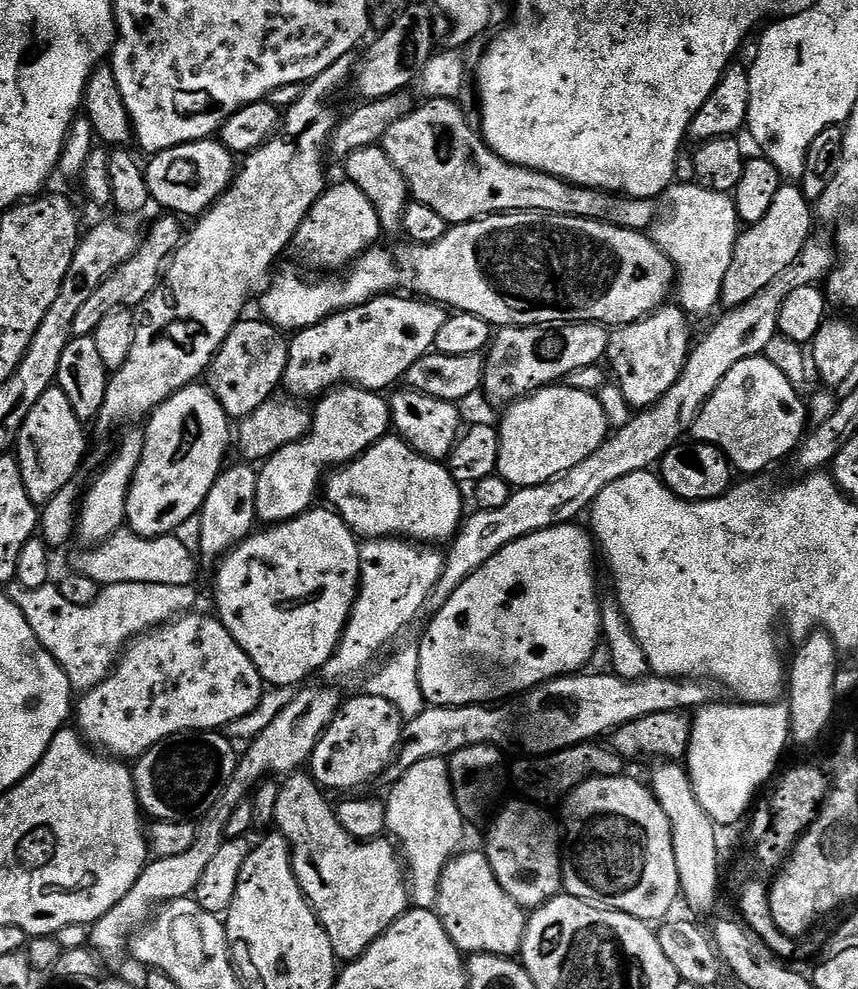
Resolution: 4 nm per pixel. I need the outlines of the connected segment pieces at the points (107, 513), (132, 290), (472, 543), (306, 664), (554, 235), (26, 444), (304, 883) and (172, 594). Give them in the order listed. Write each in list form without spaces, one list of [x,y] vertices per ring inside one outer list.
[[[128,430],[120,440],[116,453],[108,460],[108,465],[97,474],[89,486],[88,492],[83,493],[80,501],[80,510],[76,522],[76,536],[84,543],[84,546],[95,546],[108,540],[116,531],[125,527],[128,515],[126,514],[126,502],[128,491],[132,485],[134,470],[138,468],[138,462],[142,458],[142,446],[144,445],[143,431]]]
[[[160,214],[160,217],[153,222],[148,228],[148,234],[143,236],[139,241],[136,253],[134,253],[127,262],[122,266],[114,269],[106,278],[106,282],[102,282],[102,286],[98,286],[98,290],[94,290],[94,294],[90,294],[90,299],[78,310],[78,314],[74,318],[73,336],[95,336],[98,326],[102,322],[102,318],[106,318],[106,314],[117,310],[136,310],[139,304],[147,305],[149,303],[148,295],[155,290],[156,287],[161,287],[162,277],[166,272],[166,265],[169,263],[170,257],[182,243],[182,231],[180,232],[181,221],[172,214]]]
[[[819,234],[813,235],[806,242],[802,254],[798,254],[798,258],[794,258],[794,262],[786,266],[786,270],[782,270],[782,274],[778,274],[778,278],[774,278],[766,290],[756,294],[750,302],[727,311],[727,315],[701,340],[699,337],[678,382],[659,397],[661,400],[656,408],[649,412],[637,411],[631,417],[630,424],[609,435],[604,445],[594,450],[586,462],[578,462],[578,466],[574,466],[574,470],[565,476],[557,476],[546,484],[515,489],[510,502],[498,506],[498,510],[473,511],[473,516],[471,513],[461,523],[460,531],[451,541],[452,549],[447,549],[444,569],[432,591],[431,607],[438,609],[446,606],[450,594],[454,594],[454,590],[458,590],[458,586],[462,586],[462,582],[474,574],[474,570],[490,562],[498,550],[510,546],[510,542],[555,524],[573,523],[580,518],[576,516],[583,512],[585,515],[591,509],[598,494],[602,494],[610,482],[618,482],[618,478],[626,478],[626,474],[647,472],[659,465],[660,459],[670,449],[677,447],[683,441],[680,440],[683,436],[687,437],[691,433],[702,406],[706,406],[710,394],[718,390],[718,382],[722,382],[722,378],[726,378],[726,374],[730,374],[738,362],[764,355],[770,338],[777,336],[780,331],[778,314],[782,314],[782,302],[786,302],[786,297],[794,294],[794,290],[802,290],[802,286],[807,284],[819,285],[832,271],[837,259],[833,241],[823,240]]]
[[[320,507],[283,524],[265,527],[265,532],[253,531],[217,567],[220,568],[216,572],[218,619],[230,630],[234,642],[246,650],[268,686],[300,686],[307,676],[315,672],[317,675],[323,669],[324,663],[336,653],[360,586],[360,544],[356,533],[339,512]]]
[[[502,212],[498,216],[483,216],[481,220],[471,220],[465,224],[449,227],[445,235],[433,244],[416,244],[415,246],[409,246],[410,248],[402,249],[401,252],[391,252],[388,248],[380,247],[373,246],[369,248],[359,260],[355,261],[341,275],[345,275],[341,280],[332,280],[336,278],[324,278],[328,280],[303,280],[294,269],[282,269],[283,267],[281,267],[271,277],[267,287],[263,289],[263,292],[265,291],[264,297],[260,300],[260,308],[264,311],[261,312],[263,319],[281,330],[289,330],[288,328],[292,328],[291,330],[309,328],[318,322],[322,322],[328,316],[333,316],[335,312],[341,312],[354,306],[362,306],[376,296],[387,296],[389,294],[399,293],[401,290],[407,290],[409,293],[415,294],[420,298],[427,298],[429,301],[435,302],[445,309],[474,314],[497,329],[539,328],[541,326],[555,326],[557,324],[603,324],[605,326],[619,326],[622,324],[641,323],[645,318],[648,318],[648,315],[652,311],[653,315],[667,301],[664,299],[670,296],[674,288],[674,269],[672,264],[666,258],[666,254],[654,243],[651,235],[635,232],[629,228],[619,228],[616,224],[606,224],[602,220],[587,220],[586,218],[578,218],[577,216],[559,216],[558,214],[546,214],[545,212]]]
[[[53,386],[34,402],[34,410],[26,418],[20,431],[20,437],[14,445],[14,455],[20,461],[22,482],[26,482],[26,494],[36,505],[43,506],[68,484],[77,478],[76,471],[88,452],[88,440],[84,437],[85,421],[74,414],[74,406],[70,406],[70,398],[59,386]]]
[[[307,771],[291,773],[278,794],[274,824],[288,839],[298,886],[326,930],[337,961],[351,962],[408,911],[410,885],[397,845],[388,838],[354,839],[338,822],[333,801],[323,795]]]
[[[49,582],[38,590],[30,591],[18,583],[7,585],[12,601],[22,610],[30,630],[42,642],[42,646],[62,666],[66,678],[70,678],[77,693],[88,692],[108,679],[125,648],[133,640],[147,636],[149,632],[189,615],[196,604],[196,588],[193,585],[164,586],[149,582],[123,582],[101,587],[100,596],[90,606],[74,606],[62,598],[59,587]]]

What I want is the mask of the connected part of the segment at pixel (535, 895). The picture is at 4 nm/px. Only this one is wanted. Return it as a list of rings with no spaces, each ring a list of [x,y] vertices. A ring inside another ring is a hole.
[[[508,804],[496,816],[496,821],[488,830],[488,848],[486,855],[502,890],[514,898],[521,908],[535,910],[550,902],[562,892],[562,840],[558,828],[540,808],[532,804]]]

